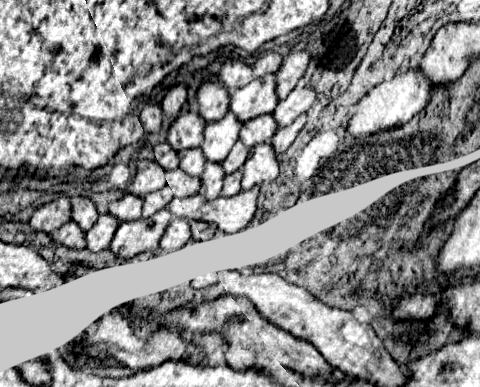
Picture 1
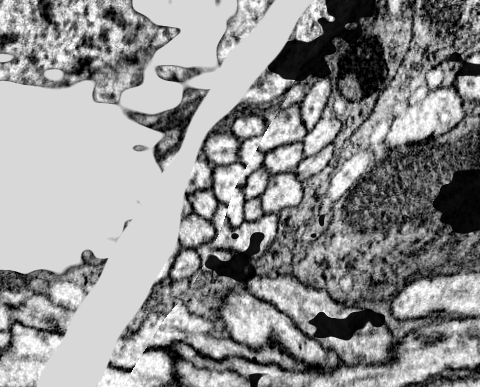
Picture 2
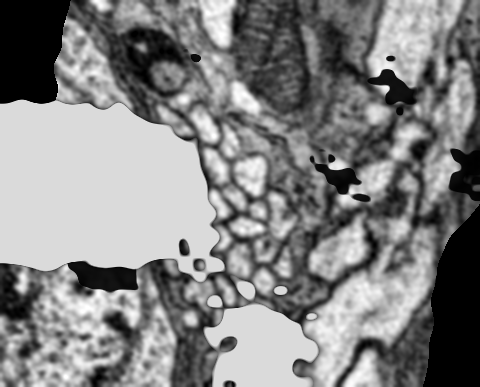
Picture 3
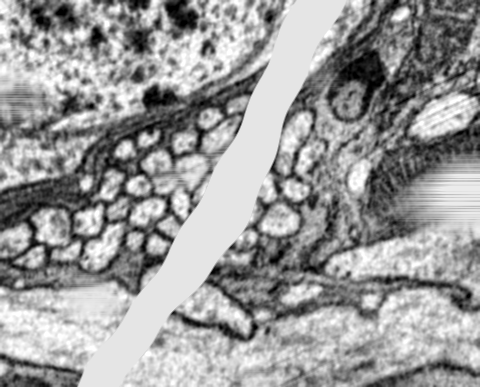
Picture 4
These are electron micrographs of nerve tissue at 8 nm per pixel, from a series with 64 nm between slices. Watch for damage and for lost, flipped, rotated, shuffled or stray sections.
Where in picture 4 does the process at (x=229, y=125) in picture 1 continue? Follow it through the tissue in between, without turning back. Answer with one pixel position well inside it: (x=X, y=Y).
(x=193, y=168)

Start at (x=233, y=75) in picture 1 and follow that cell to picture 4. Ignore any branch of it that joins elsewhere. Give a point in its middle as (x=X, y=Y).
(x=211, y=115)

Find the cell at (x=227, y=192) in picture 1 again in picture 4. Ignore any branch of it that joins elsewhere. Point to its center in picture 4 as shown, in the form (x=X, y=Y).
(x=246, y=240)

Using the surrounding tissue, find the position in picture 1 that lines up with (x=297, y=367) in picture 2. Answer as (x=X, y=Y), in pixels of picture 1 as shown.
(x=277, y=379)

